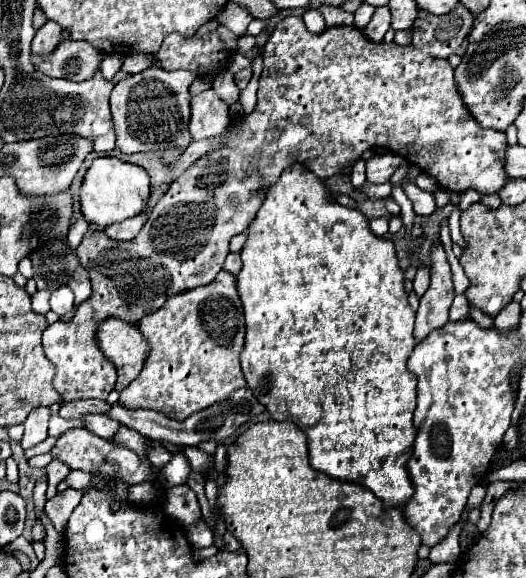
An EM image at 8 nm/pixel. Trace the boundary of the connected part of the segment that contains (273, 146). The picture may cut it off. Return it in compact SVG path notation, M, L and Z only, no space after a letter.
M286 17L280 21L264 47L258 105L242 119L242 129L234 131L220 151L198 159L170 185L168 193L158 201L132 241L112 241L104 231L88 231L80 243L78 259L90 273L92 295L76 309L70 321L58 320L48 325L42 339L46 357L56 367L52 385L62 401L108 397L118 375L114 363L98 349L98 321L116 317L138 325L142 317L158 311L172 295L212 283L230 253L230 237L242 233L250 225L264 201L264 189L274 185L286 167L302 165L304 169L314 171L316 177L326 179L340 173L346 165L354 165L366 149L386 147L434 177L438 185L450 193L462 193L466 189L488 195L498 193L510 179L504 171L508 147L506 133L478 127L464 107L452 75L454 69L446 59L428 57L414 49L414 45L374 43L352 25L328 27L316 35L304 27L300 17Z

